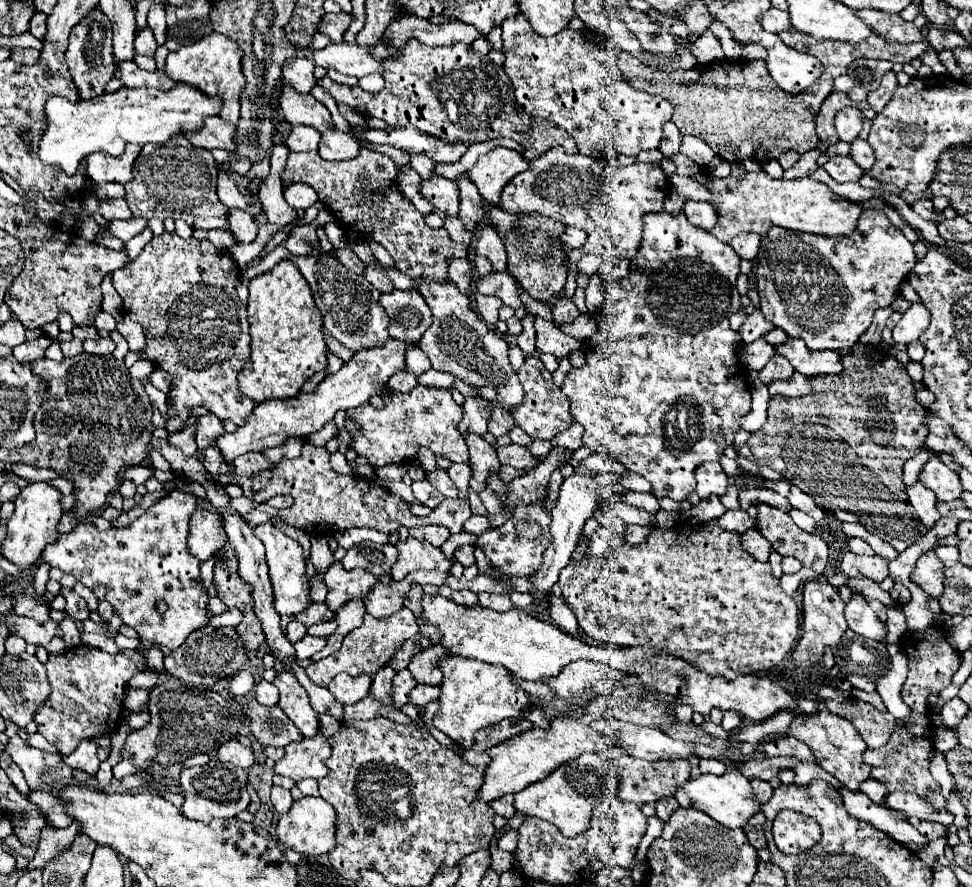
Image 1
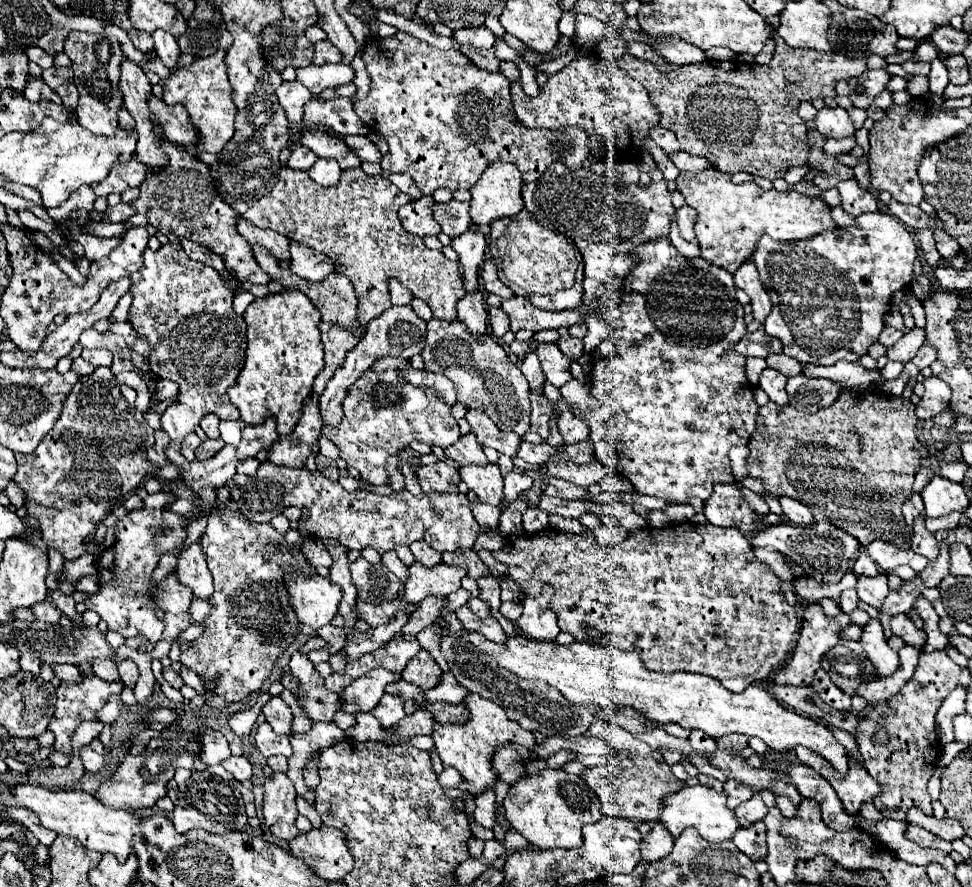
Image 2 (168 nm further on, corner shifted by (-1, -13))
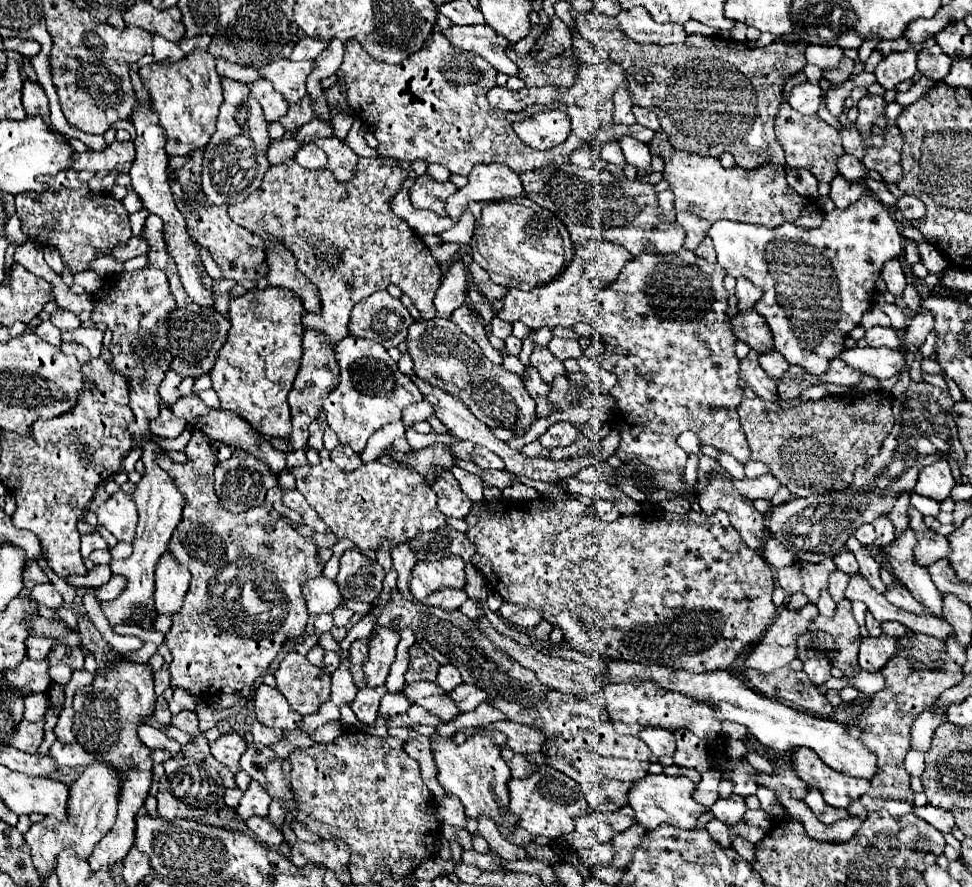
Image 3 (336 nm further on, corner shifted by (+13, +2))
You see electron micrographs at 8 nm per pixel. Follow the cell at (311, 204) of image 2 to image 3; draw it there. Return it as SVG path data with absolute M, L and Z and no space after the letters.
M373 157L359 159L357 175L349 183L335 181L333 173L329 173L327 169L309 171L297 165L295 159L289 159L287 163L271 165L267 169L259 191L251 193L251 197L247 197L243 203L229 205L229 217L237 225L261 237L267 249L269 245L283 245L293 253L299 271L319 287L321 305L323 305L321 315L305 313L303 327L321 331L333 343L337 343L349 335L347 325L353 305L373 295L375 291L387 289L391 283L401 287L401 291L411 297L413 305L423 315L423 319L433 319L437 313L433 309L433 297L441 285L439 263L433 259L423 239L391 211L391 199L401 191L405 181L407 181L405 169L397 165L387 165L381 159L373 159Z

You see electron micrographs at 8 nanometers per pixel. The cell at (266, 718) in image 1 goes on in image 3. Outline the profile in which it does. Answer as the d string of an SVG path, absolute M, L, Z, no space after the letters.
M259 721L253 723L251 733L253 733L253 741L255 741L255 743L263 743L263 745L273 745L273 743L277 743L277 741L283 737L283 731L281 731L281 729L265 727L265 725L261 725Z

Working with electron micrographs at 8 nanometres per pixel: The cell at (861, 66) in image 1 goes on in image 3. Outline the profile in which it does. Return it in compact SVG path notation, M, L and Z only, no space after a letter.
M843 57L837 69L823 69L823 77L829 79L833 85L839 85L839 83L843 83L843 81L849 79L851 71L853 71L853 61L847 59L847 57Z

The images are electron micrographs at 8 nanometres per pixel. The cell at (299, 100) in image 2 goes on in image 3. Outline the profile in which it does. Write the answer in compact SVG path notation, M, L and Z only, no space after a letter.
M253 81L253 83L249 85L249 91L251 91L251 97L257 99L259 105L263 107L263 115L265 115L265 119L267 119L269 123L281 119L281 117L287 113L289 105L287 105L285 99L271 87L269 81Z

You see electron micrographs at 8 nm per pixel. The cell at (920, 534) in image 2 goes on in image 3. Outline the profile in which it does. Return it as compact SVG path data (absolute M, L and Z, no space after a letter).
M907 529L897 541L885 547L885 557L893 569L893 575L913 593L917 601L935 617L941 617L941 593L933 585L925 567L915 565L913 549L917 545L915 533Z

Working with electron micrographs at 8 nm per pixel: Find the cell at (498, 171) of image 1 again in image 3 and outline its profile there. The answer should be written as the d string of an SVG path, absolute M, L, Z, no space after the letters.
M501 163L475 165L469 173L467 187L447 199L447 215L459 221L469 201L499 201L505 197L521 197L523 185L517 173Z

